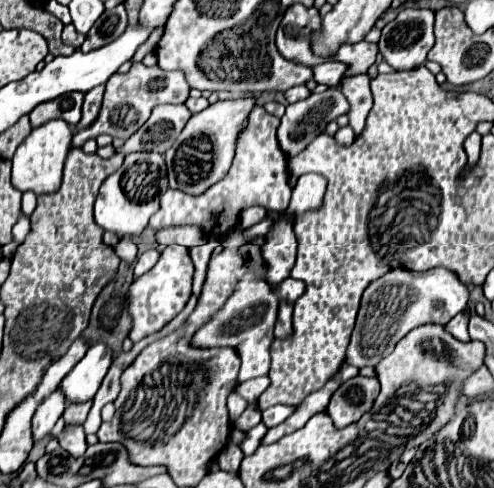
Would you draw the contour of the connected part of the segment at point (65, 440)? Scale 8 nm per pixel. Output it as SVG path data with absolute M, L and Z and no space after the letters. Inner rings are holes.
M77 424L65 426L57 440L59 440L59 446L61 446L63 450L67 450L71 456L81 456L81 454L85 454L87 444L91 446L91 444L95 444L95 442L97 442L97 438L95 438L95 436L87 436L87 442L85 442L83 426L77 426Z

